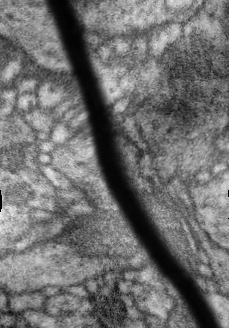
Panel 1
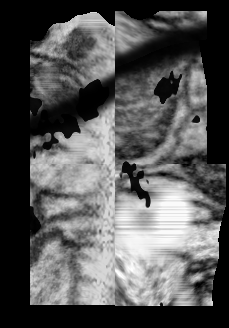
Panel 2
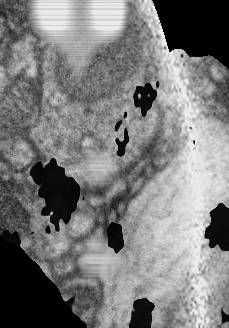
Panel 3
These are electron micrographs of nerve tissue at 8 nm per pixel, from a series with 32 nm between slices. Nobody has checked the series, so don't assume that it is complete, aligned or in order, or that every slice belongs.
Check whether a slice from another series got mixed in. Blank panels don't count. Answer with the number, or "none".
2

